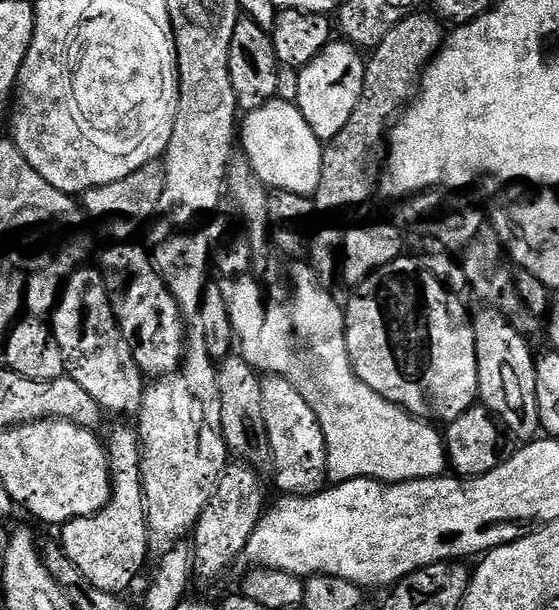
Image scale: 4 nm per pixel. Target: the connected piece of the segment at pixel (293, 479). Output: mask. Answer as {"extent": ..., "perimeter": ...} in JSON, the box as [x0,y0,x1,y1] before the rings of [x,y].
{"extent":[262,375,327,496],"perimeter":[[[266,375],[262,384],[263,422],[269,439],[273,480],[285,496],[315,496],[327,484],[327,450],[315,410],[281,376]]]}

